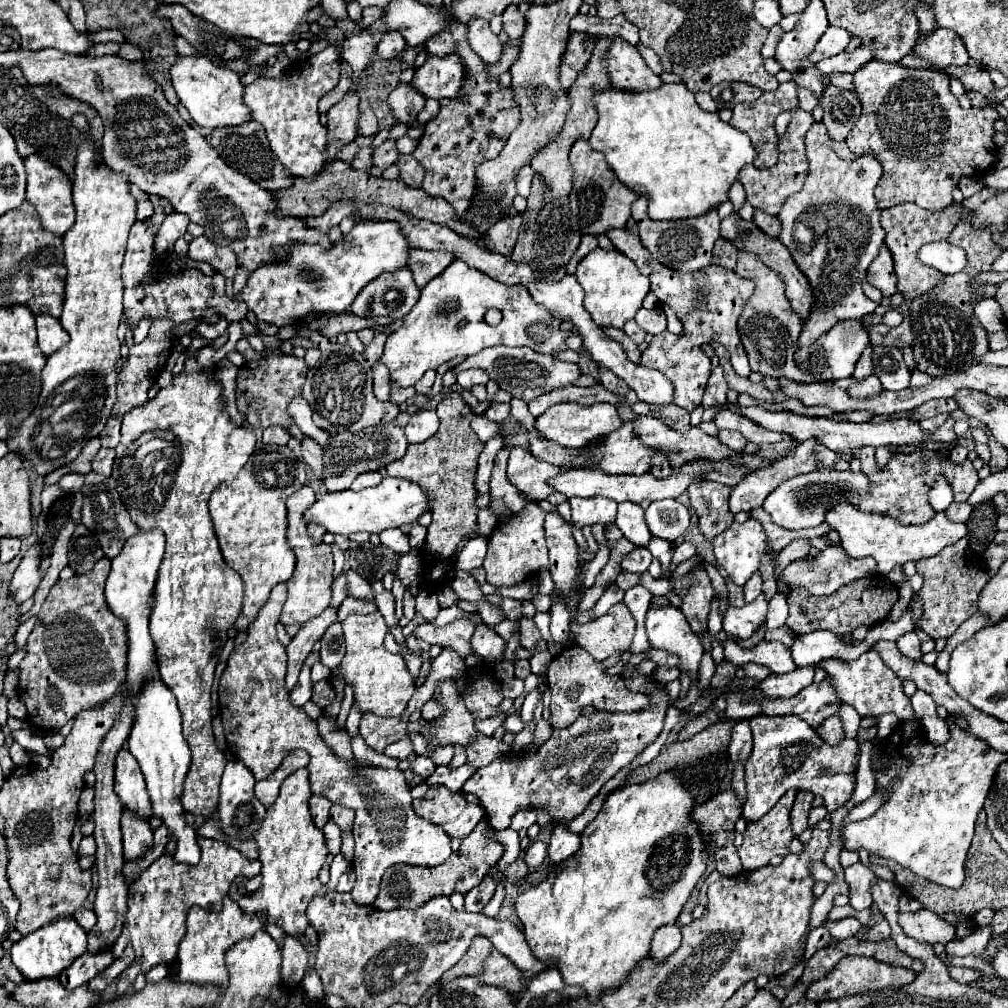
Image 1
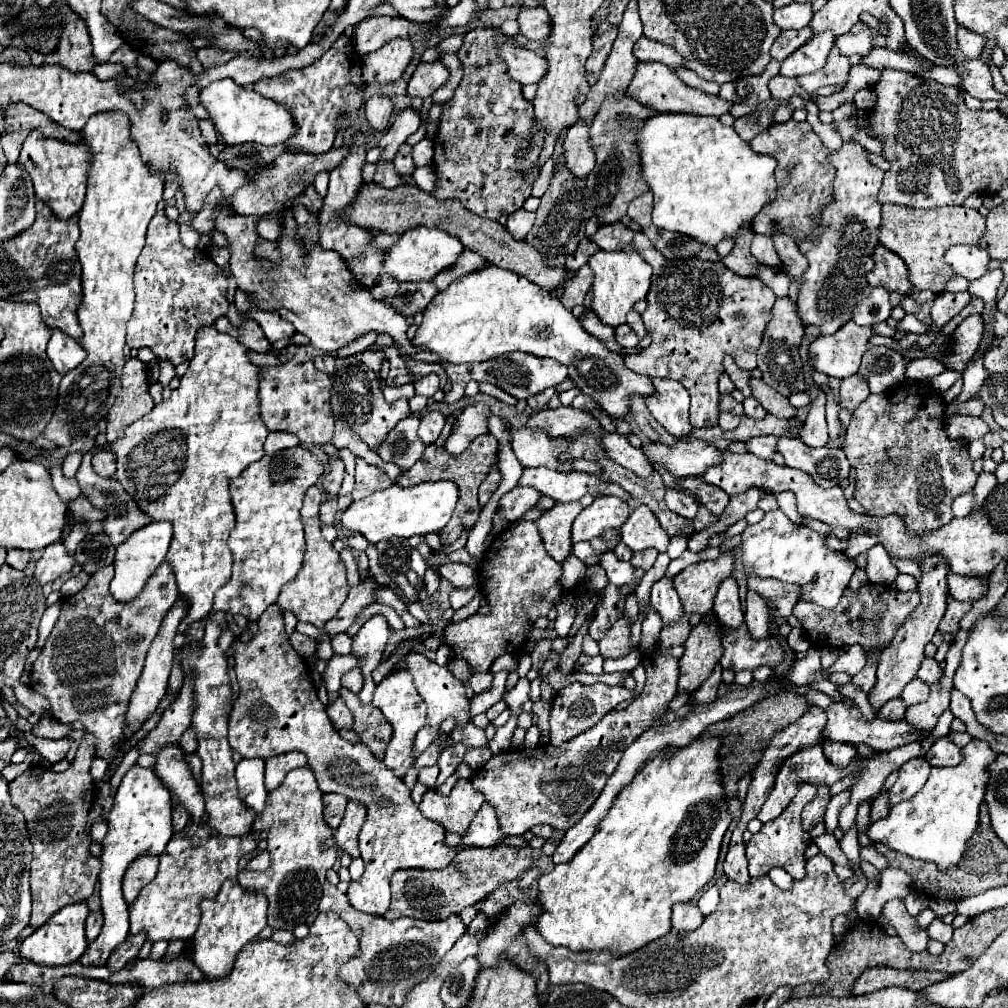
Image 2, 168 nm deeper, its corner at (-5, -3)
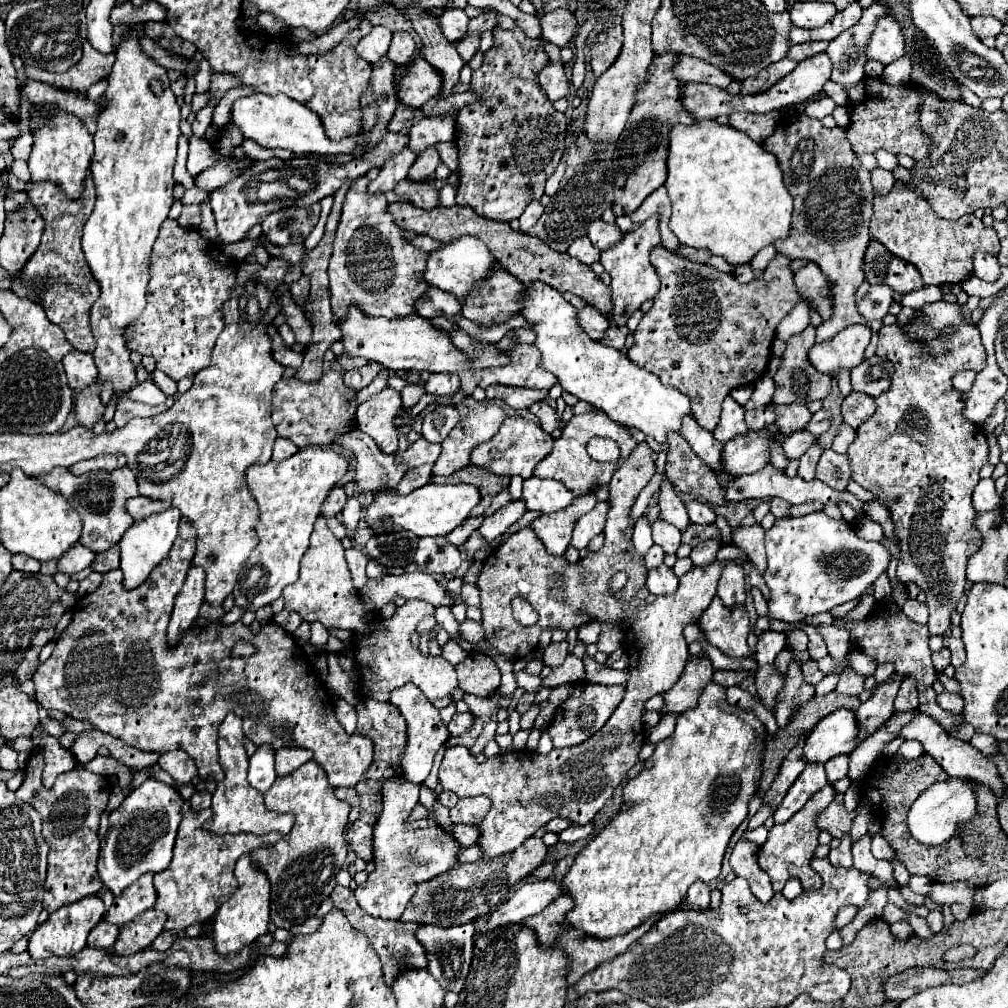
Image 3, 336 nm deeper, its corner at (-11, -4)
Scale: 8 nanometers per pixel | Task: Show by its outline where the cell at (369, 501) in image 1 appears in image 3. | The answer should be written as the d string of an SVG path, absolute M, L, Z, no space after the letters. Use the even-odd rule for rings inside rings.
M425 484L411 494L377 494L371 506L365 510L365 522L367 526L373 526L379 520L391 518L395 524L403 526L405 530L413 532L415 536L447 536L453 532L459 524L463 524L471 510L479 504L481 494L471 484Z

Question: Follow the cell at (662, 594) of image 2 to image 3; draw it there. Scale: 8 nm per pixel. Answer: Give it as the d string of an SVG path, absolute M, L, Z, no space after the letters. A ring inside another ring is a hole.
M657 566L647 572L647 590L655 596L673 594L677 590L677 576L667 566Z

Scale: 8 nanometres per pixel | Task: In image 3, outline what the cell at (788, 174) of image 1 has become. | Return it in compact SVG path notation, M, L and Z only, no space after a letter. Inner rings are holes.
M807 114L785 116L779 120L777 130L763 142L763 148L777 156L783 170L783 182L789 194L795 198L791 234L785 240L777 240L773 246L779 254L789 258L807 258L815 262L833 286L835 314L817 328L817 342L833 338L837 332L851 324L865 324L877 334L883 326L881 320L869 322L857 312L855 292L863 278L863 254L871 240L869 222L873 216L873 186L869 182L869 170L861 168L861 162L851 150L841 128L825 128L821 120Z

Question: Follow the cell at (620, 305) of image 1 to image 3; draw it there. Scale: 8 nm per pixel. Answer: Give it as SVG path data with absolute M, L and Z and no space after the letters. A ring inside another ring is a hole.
M651 216L639 228L623 234L623 238L611 246L609 250L601 252L601 264L605 272L611 274L611 300L613 300L613 322L617 326L625 326L629 316L641 308L645 300L651 300L659 290L659 276L649 262L649 254L653 248L661 246L659 236L659 218Z

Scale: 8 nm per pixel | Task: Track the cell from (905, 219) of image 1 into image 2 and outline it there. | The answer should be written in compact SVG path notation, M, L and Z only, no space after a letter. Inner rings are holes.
M883 205L883 221L879 227L879 243L897 253L909 271L909 281L917 289L943 293L945 283L953 277L953 269L943 261L943 253L951 245L977 243L985 229L985 217L977 209L967 207L939 207L913 209L903 205Z

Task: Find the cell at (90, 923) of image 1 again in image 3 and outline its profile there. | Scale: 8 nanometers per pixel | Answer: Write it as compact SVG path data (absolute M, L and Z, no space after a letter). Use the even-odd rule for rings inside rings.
M103 920L89 932L87 946L97 948L97 950L109 950L113 946L113 942L117 940L117 934L119 934L119 926Z

